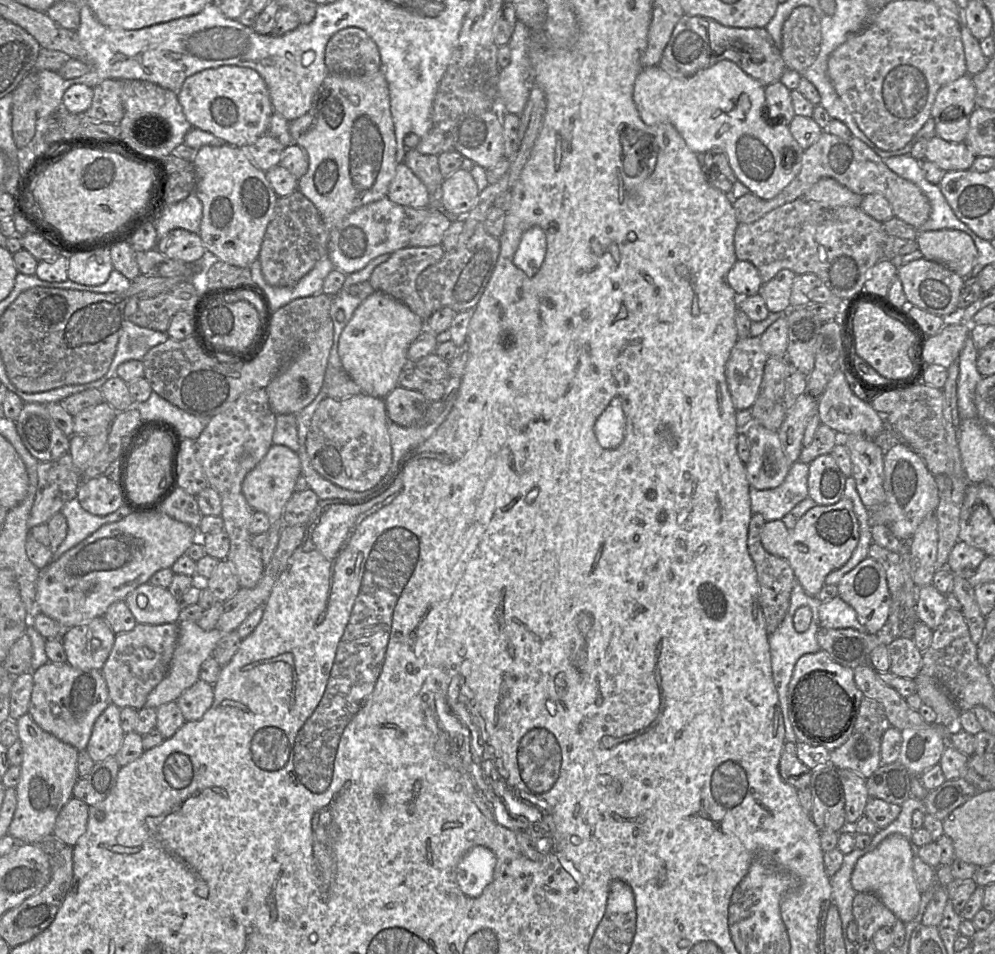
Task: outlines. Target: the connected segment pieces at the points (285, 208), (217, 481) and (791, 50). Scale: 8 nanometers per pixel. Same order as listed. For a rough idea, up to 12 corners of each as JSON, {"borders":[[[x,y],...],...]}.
{"borders":[[[278,197],[258,257],[265,281],[293,287],[328,255],[320,212]],[[265,389],[222,406],[195,441],[221,498],[240,588],[265,570],[242,483],[273,445]],[[810,6],[782,27],[781,56],[801,73],[818,57],[821,22]]]}

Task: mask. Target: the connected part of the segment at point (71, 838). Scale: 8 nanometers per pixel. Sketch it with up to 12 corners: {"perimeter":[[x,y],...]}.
{"perimeter":[[72,797],[53,834],[75,846],[87,829],[89,806]]}

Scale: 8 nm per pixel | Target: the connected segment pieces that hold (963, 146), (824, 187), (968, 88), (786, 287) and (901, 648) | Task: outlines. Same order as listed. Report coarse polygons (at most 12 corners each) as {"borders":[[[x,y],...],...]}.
{"borders":[[[929,138],[925,160],[944,172],[971,169],[977,156],[965,142]],[[832,178],[802,196],[823,207],[860,207],[863,196]],[[966,73],[938,91],[931,117],[945,122],[942,112],[951,106],[969,116],[976,108],[976,89]],[[782,269],[762,285],[770,312],[788,312],[795,276]],[[912,638],[887,645],[890,672],[915,679],[922,653]]]}

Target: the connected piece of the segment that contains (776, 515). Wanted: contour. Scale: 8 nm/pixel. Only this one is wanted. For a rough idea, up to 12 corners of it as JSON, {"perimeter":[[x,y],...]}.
{"perimeter":[[798,460],[780,486],[751,486],[752,514],[782,519],[808,497],[809,465]]}

